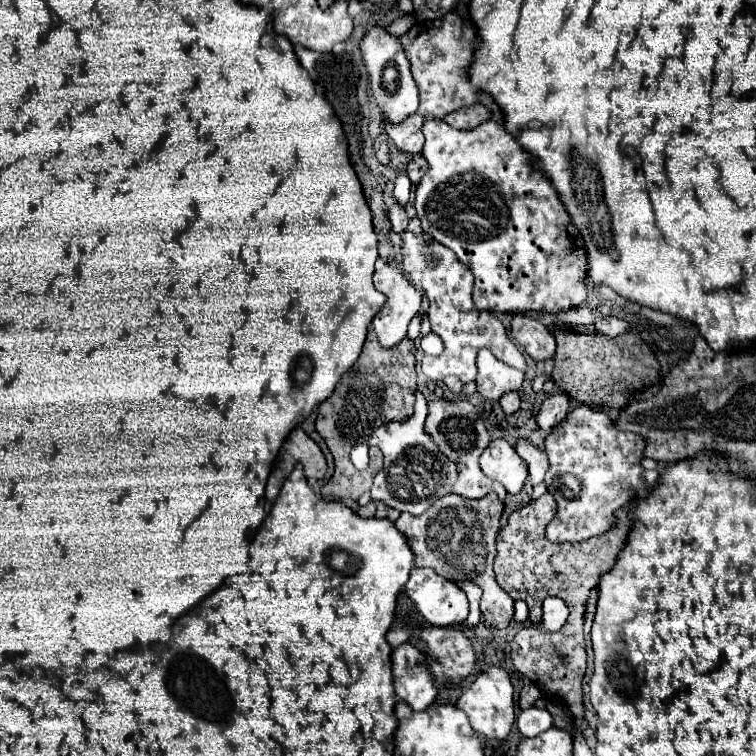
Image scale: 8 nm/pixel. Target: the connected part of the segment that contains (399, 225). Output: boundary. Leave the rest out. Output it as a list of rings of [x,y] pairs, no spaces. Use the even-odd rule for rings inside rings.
[[[393,203],[393,205],[389,207],[389,221],[391,221],[391,227],[393,227],[395,233],[401,235],[401,233],[407,231],[409,217],[407,217],[407,213],[405,213],[397,203]]]

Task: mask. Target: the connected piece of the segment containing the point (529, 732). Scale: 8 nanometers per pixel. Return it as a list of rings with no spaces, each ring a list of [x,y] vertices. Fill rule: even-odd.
[[[529,707],[529,709],[525,709],[525,711],[519,713],[517,727],[519,727],[519,731],[521,731],[523,737],[535,737],[535,735],[547,731],[549,727],[553,727],[553,717],[545,709]]]

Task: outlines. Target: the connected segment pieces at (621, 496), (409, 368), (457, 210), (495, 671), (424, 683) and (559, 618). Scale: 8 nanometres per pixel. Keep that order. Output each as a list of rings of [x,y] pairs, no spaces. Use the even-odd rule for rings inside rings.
[[[589,405],[575,407],[565,423],[553,429],[545,439],[545,449],[549,457],[545,485],[557,501],[557,513],[545,531],[551,543],[581,543],[603,535],[613,525],[611,513],[649,489],[641,481],[639,461],[645,449],[641,435],[617,431],[603,411]]]
[[[371,329],[367,333],[367,341],[363,345],[363,351],[357,363],[339,379],[335,391],[321,403],[317,411],[317,421],[315,421],[317,433],[325,439],[335,461],[335,473],[321,489],[323,499],[357,501],[365,491],[371,489],[373,475],[359,473],[353,467],[349,453],[355,445],[363,441],[363,437],[367,437],[381,423],[387,423],[393,419],[407,419],[413,413],[415,391],[417,391],[415,343],[409,337],[405,337],[395,347],[387,349],[379,345],[377,335]]]
[[[431,119],[425,121],[423,125],[423,135],[425,135],[425,147],[423,147],[423,155],[429,163],[429,171],[427,175],[419,181],[417,189],[415,189],[415,209],[417,209],[417,217],[423,223],[423,231],[433,235],[435,241],[439,241],[441,245],[449,247],[463,265],[467,265],[471,269],[471,273],[475,275],[475,287],[473,287],[473,303],[477,309],[485,309],[485,311],[497,311],[497,313],[527,313],[527,311],[535,311],[535,313],[559,313],[559,311],[569,311],[579,307],[585,299],[587,299],[587,255],[585,255],[585,245],[583,239],[577,231],[577,227],[573,225],[565,205],[559,199],[557,189],[553,187],[551,179],[545,177],[541,171],[537,171],[533,167],[535,157],[525,151],[517,139],[505,131],[503,125],[495,123],[495,121],[485,121],[481,127],[473,129],[473,131],[459,131],[453,129],[451,125],[447,125],[443,119]]]
[[[489,667],[487,671],[479,673],[475,683],[459,697],[457,707],[469,717],[471,727],[487,737],[487,739],[505,739],[511,731],[511,725],[515,721],[515,709],[513,709],[513,685],[509,681],[509,675],[501,667]]]
[[[401,645],[391,653],[395,695],[405,701],[413,711],[425,711],[437,695],[425,655],[413,645]]]
[[[547,597],[543,601],[543,617],[541,617],[541,625],[547,631],[559,631],[561,625],[565,625],[569,609],[561,603],[561,599],[557,597]]]

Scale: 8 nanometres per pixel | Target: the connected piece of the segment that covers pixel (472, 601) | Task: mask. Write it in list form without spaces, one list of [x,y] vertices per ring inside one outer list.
[[[453,581],[453,583],[467,593],[467,597],[469,597],[469,617],[467,617],[467,623],[469,625],[477,625],[481,620],[481,588],[473,581]]]

